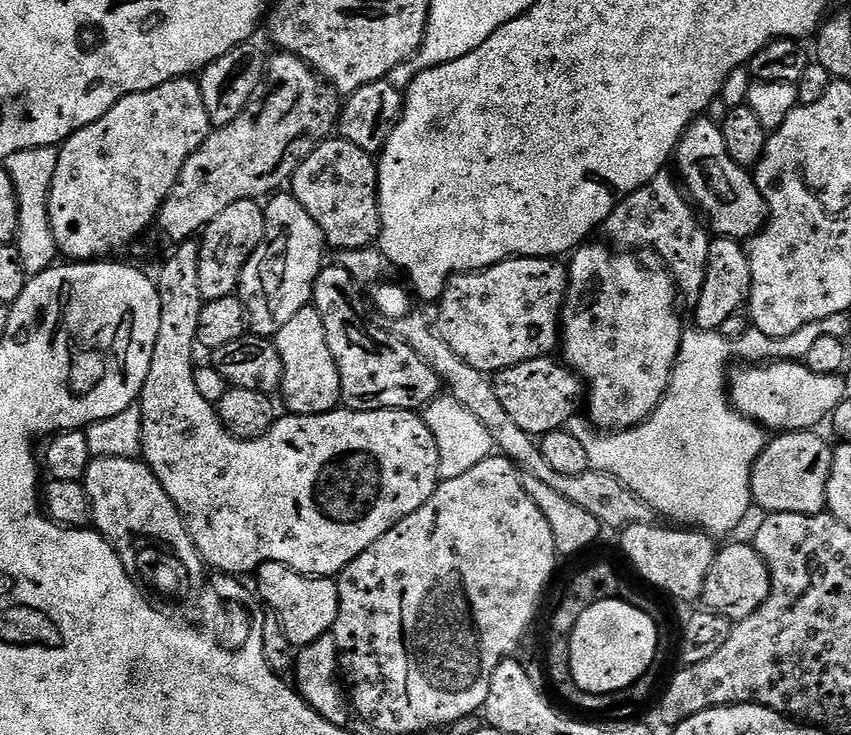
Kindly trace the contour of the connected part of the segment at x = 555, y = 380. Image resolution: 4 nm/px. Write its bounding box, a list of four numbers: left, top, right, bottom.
[491,355,582,438]

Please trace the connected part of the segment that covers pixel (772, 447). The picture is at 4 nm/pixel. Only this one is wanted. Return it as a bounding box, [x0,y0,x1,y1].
[752,430,834,516]

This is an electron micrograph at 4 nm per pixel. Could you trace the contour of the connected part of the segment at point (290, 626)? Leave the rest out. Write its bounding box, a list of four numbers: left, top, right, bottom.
[254,562,338,650]

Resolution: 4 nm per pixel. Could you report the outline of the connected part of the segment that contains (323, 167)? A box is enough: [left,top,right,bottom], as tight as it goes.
[290,138,380,251]

